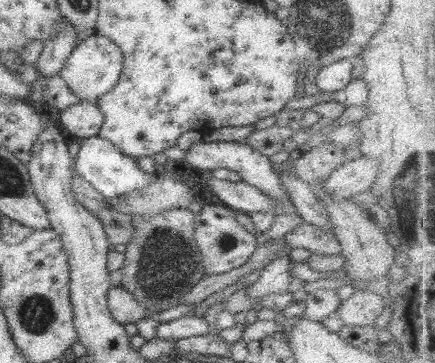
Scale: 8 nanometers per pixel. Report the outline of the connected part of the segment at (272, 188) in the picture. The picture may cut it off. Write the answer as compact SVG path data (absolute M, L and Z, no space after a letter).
M198 142L193 144L187 151L184 150L185 157L183 159L183 166L192 166L202 170L214 170L217 168L227 168L234 170L240 174L242 181L250 186L256 186L258 190L262 190L262 194L274 198L276 202L276 214L296 214L294 205L282 185L282 180L276 174L272 163L267 156L264 156L258 150L254 150L251 146L245 143L238 142Z

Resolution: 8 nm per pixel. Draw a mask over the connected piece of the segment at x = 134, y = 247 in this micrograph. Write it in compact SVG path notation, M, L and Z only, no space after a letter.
M178 208L156 215L135 215L133 219L135 231L132 240L126 244L126 264L117 273L119 286L130 292L138 303L160 313L177 306L178 299L206 276L205 259L194 238L196 214Z

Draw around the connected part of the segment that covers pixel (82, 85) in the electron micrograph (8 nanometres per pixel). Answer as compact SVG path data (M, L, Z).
M94 34L80 44L76 44L76 48L70 54L59 75L66 81L72 93L84 101L96 103L102 95L116 86L123 69L121 49L108 37Z

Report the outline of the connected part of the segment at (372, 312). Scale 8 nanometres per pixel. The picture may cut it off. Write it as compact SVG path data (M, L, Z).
M356 292L352 298L340 303L334 314L346 326L368 326L372 324L384 308L384 300L374 292Z

